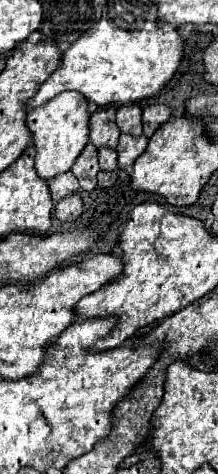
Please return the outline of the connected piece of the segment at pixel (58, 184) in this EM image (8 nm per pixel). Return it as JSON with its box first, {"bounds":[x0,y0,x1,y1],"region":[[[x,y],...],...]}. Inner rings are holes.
{"bounds":[48,172,78,204],"region":[[[64,172],[64,174],[58,174],[52,180],[48,180],[48,188],[50,188],[52,202],[56,204],[58,200],[78,192],[78,180],[76,180],[76,176],[72,172]]]}

